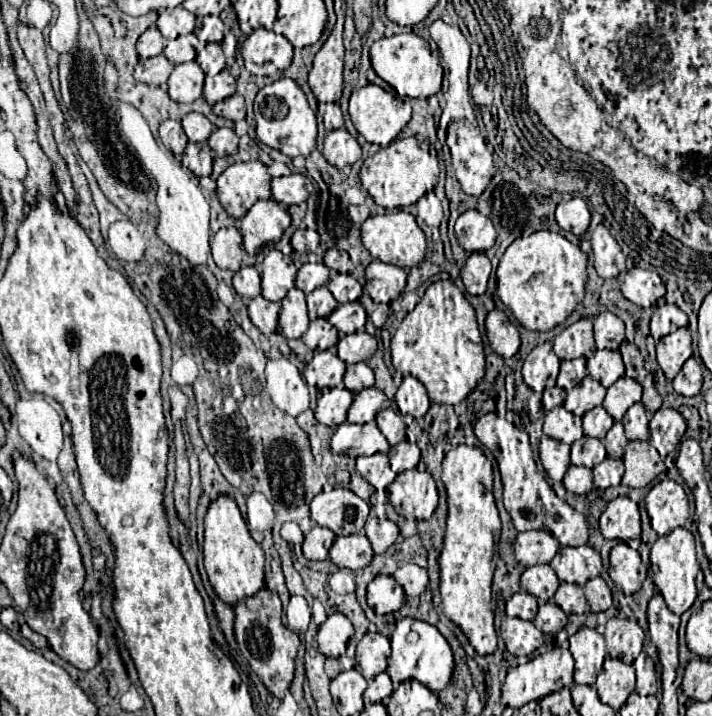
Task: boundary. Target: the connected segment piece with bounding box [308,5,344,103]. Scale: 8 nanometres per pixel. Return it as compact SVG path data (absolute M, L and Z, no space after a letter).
M338 7L338 23L330 37L314 57L314 67L308 75L308 85L320 103L338 103L342 97L342 63L344 63L344 7Z

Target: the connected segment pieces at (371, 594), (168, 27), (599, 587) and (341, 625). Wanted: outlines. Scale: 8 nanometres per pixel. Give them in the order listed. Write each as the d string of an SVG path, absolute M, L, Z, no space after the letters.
M378 575L368 585L368 605L376 615L394 613L404 605L404 589L390 575Z
M182 5L168 11L160 11L158 21L156 21L162 37L166 39L176 39L178 35L192 33L194 23L196 23L196 17L190 11L186 11Z
M602 577L590 579L590 581L584 585L584 593L586 593L586 599L588 599L588 603L590 603L590 609L592 609L594 613L606 611L606 609L612 605L610 587L606 585L606 581L604 581Z
M332 613L320 625L318 645L326 657L340 657L346 651L346 643L352 637L354 627L342 613Z

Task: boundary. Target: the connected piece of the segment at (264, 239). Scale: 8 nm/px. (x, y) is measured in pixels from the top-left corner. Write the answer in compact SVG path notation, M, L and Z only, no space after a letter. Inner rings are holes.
M274 199L256 201L252 209L242 217L240 233L248 255L256 255L266 243L280 241L282 233L290 225L290 215L284 205Z

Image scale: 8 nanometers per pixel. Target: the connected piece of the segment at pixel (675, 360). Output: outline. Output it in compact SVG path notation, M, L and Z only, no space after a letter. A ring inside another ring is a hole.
M678 329L656 343L656 357L658 365L664 371L666 379L672 381L676 373L682 369L684 361L692 355L692 337L688 329Z

